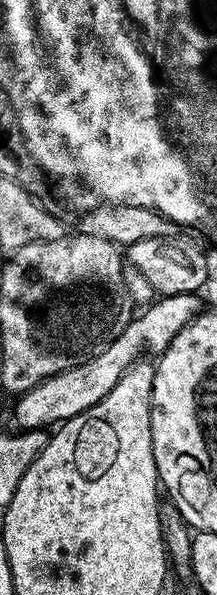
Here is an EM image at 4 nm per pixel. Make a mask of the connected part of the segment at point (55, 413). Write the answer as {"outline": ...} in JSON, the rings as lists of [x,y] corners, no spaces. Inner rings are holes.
{"outline":[[[199,294],[166,295],[157,298],[151,307],[145,307],[128,324],[122,333],[102,353],[74,369],[66,369],[46,381],[42,381],[25,395],[19,396],[16,403],[16,427],[21,431],[39,431],[59,425],[65,419],[73,419],[78,413],[98,405],[114,385],[141,358],[143,351],[163,353],[174,341],[174,337],[184,326],[201,314]]]}

